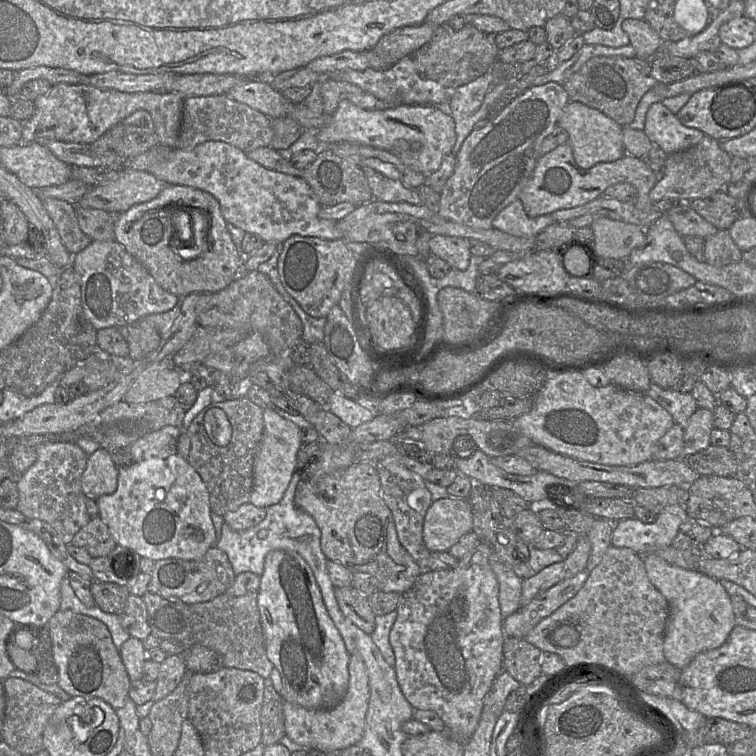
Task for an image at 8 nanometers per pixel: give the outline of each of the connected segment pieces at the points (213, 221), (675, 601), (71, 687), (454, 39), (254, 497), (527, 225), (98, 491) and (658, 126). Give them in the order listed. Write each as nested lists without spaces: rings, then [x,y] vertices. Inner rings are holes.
[[[166,185],[163,190],[152,200],[141,204],[136,204],[128,210],[116,215],[114,225],[114,241],[121,244],[126,251],[140,262],[154,278],[156,283],[167,292],[176,295],[179,298],[191,293],[216,293],[226,288],[241,272],[244,260],[243,253],[240,254],[226,229],[227,221],[224,219],[218,200],[211,194],[184,185]],[[187,211],[190,214],[190,220],[193,223],[194,230],[198,231],[198,225],[204,220],[205,239],[207,242],[207,251],[197,245],[194,252],[194,235],[191,231],[191,237],[188,238],[188,245],[181,243],[177,245],[174,240],[175,229],[173,227],[173,214]]]
[[[654,553],[641,556],[650,582],[669,604],[663,642],[664,656],[666,661],[683,670],[698,653],[719,648],[727,641],[736,626],[731,596],[717,579],[669,564]]]
[[[58,610],[48,621],[48,627],[53,639],[54,664],[59,673],[58,685],[72,697],[98,697],[110,704],[114,710],[122,708],[127,701],[131,681],[108,627],[96,618],[71,610]]]
[[[444,23],[436,27],[432,38],[411,56],[422,78],[455,89],[483,75],[498,60],[500,49],[495,43],[495,35],[480,31],[469,23],[459,30],[454,30]]]
[[[271,408],[262,409],[264,429],[255,454],[253,488],[249,502],[256,507],[267,508],[281,501],[295,472],[297,453],[302,442],[300,428],[296,424],[284,419]]]
[[[517,198],[503,208],[493,219],[494,228],[517,237],[536,237],[543,229],[556,223],[552,215],[529,217]]]
[[[100,447],[89,455],[81,477],[85,495],[97,500],[102,495],[113,494],[117,489],[118,470],[106,449]]]
[[[655,102],[649,107],[643,131],[667,155],[687,150],[705,136],[701,130],[683,125],[662,102]]]

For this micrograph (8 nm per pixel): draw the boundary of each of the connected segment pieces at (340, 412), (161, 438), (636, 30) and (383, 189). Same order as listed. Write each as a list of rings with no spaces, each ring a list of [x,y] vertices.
[[[332,391],[327,409],[353,429],[375,416],[374,408],[366,403],[364,400],[350,399]]]
[[[165,426],[139,438],[129,446],[134,462],[149,458],[166,458],[177,453],[177,442],[182,428]]]
[[[626,19],[623,30],[628,35],[636,57],[650,60],[664,44],[657,32],[644,20]]]
[[[363,166],[361,168],[367,178],[374,200],[422,204],[416,189],[409,188],[398,180],[390,179],[371,167]]]

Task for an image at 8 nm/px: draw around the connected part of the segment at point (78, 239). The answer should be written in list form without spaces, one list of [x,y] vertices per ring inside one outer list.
[[[39,191],[36,192],[41,197],[41,201],[48,214],[52,218],[59,232],[61,241],[67,251],[70,254],[75,255],[85,249],[92,242],[92,239],[90,239],[79,227],[79,223],[76,216],[76,206],[63,200],[41,196]]]

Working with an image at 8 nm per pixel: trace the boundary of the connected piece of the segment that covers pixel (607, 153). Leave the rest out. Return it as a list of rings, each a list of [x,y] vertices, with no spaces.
[[[570,101],[564,108],[558,125],[568,133],[568,143],[572,148],[576,165],[587,170],[599,162],[611,162],[626,154],[623,145],[623,127],[601,111],[581,102]]]

